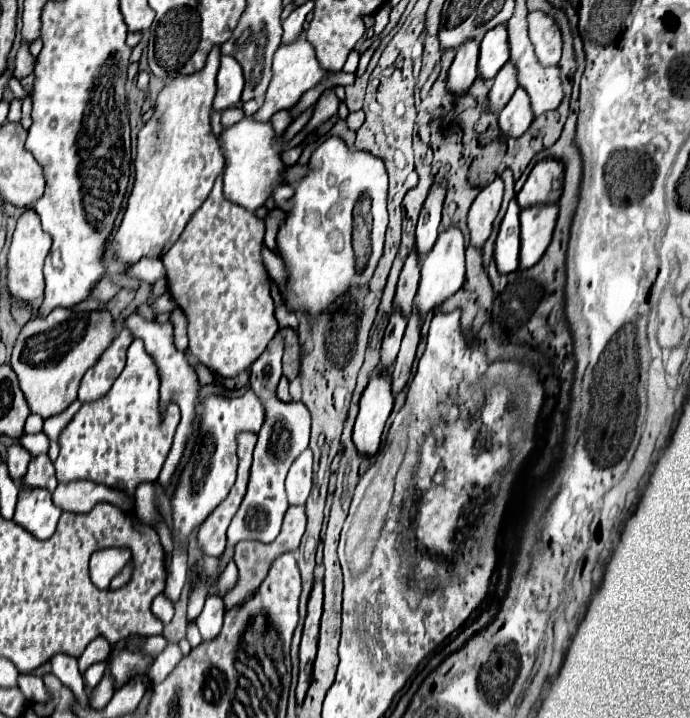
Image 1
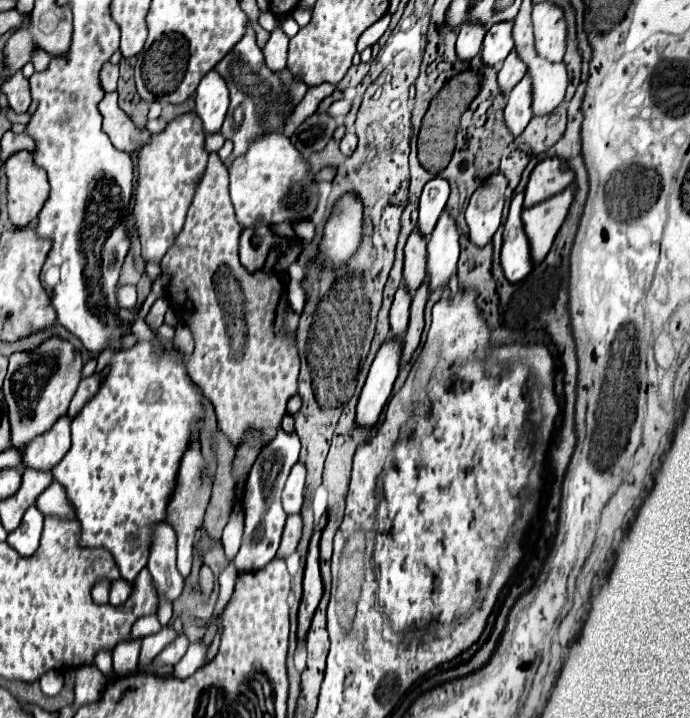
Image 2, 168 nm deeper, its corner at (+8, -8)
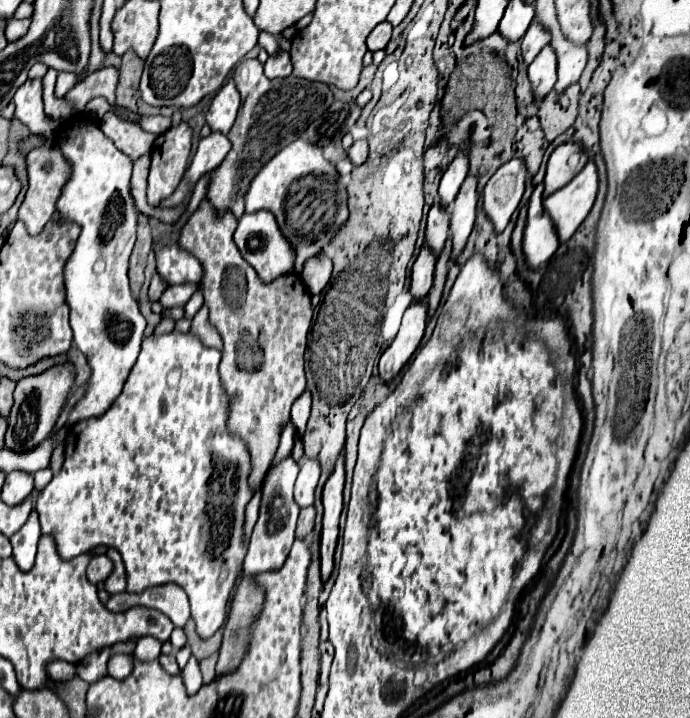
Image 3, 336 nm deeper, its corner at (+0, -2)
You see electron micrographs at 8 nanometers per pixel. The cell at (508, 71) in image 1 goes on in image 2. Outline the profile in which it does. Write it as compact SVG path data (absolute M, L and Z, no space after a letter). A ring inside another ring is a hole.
M512 50L508 54L508 58L504 60L500 72L498 72L498 88L506 94L512 90L512 86L516 86L526 74L526 68L524 68L524 62L516 56L516 52Z

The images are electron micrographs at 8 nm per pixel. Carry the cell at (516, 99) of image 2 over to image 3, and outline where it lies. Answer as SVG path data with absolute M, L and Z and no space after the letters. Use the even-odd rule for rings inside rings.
M544 46L540 54L534 58L534 62L528 68L528 78L532 82L532 90L536 96L536 102L540 102L556 82L556 54L552 52L552 46Z

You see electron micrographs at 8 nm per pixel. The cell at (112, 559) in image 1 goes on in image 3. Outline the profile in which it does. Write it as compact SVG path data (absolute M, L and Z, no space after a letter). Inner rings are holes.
M170 332L162 336L150 336L144 338L142 350L138 356L138 362L134 364L122 394L116 398L116 402L108 408L108 412L100 418L90 418L80 424L74 424L68 430L66 442L64 442L64 466L58 476L52 478L52 482L40 492L36 500L36 512L40 516L40 528L42 534L52 536L56 550L64 560L72 560L74 556L92 550L97 546L108 546L116 548L124 560L126 566L126 592L144 592L144 588L150 586L160 586L160 584L178 584L184 588L190 600L190 610L192 610L192 620L196 622L196 632L202 640L210 638L224 622L226 622L226 606L232 594L232 586L242 572L242 562L246 556L246 544L244 544L244 510L246 504L252 498L252 490L248 486L248 476L250 476L250 454L246 444L238 438L232 436L228 430L228 396L222 388L220 376L218 376L218 362L220 362L220 352L214 348L206 348L196 336L192 334L182 334L182 332ZM180 370L180 378L176 382L170 382L168 376L170 372Z

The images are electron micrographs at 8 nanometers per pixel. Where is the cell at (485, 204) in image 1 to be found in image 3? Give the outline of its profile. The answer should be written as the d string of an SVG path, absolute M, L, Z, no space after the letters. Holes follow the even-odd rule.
M512 158L496 170L484 188L484 210L494 222L496 232L502 232L514 210L518 208L526 188L526 164L520 158Z

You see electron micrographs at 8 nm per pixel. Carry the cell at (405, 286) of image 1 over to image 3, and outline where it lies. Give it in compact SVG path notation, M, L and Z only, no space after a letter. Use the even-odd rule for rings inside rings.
M434 202L426 222L426 244L438 254L444 248L444 242L448 238L448 220L450 220L448 210L440 202Z

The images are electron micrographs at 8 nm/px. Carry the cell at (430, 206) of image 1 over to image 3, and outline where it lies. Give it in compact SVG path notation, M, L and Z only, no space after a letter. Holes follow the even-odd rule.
M464 142L460 146L460 152L456 154L456 158L452 160L452 164L448 166L448 170L442 176L438 196L440 196L440 202L444 206L452 204L452 200L456 198L466 174L468 174L468 142Z

